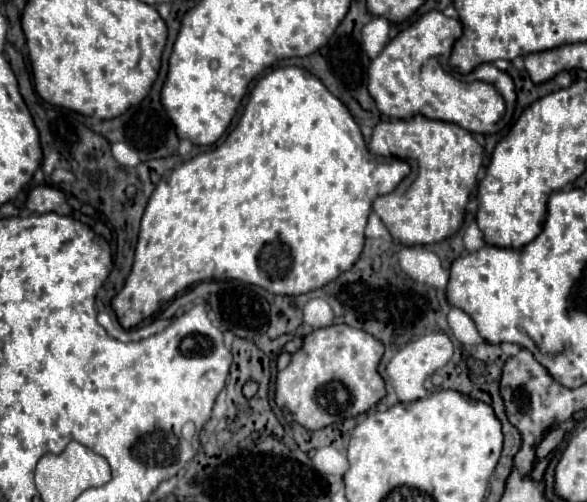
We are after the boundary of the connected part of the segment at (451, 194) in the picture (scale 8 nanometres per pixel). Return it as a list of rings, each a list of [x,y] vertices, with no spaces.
[[[415,116],[413,120],[379,122],[373,130],[369,150],[377,156],[395,156],[409,162],[413,172],[387,196],[373,202],[373,212],[383,220],[389,234],[401,244],[435,244],[455,236],[465,218],[465,206],[483,164],[483,148],[465,128]]]

